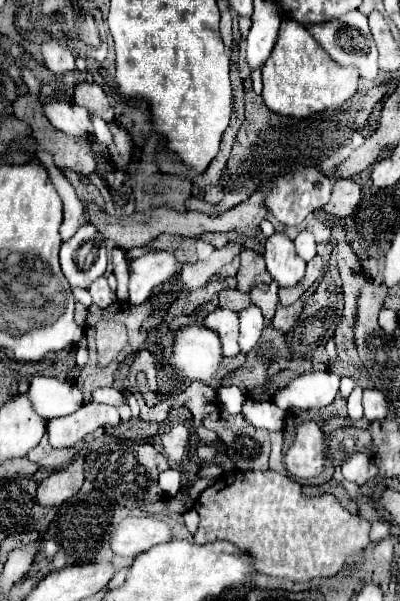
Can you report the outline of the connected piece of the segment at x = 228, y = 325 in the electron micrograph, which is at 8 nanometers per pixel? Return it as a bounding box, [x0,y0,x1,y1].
[203,308,239,356]

